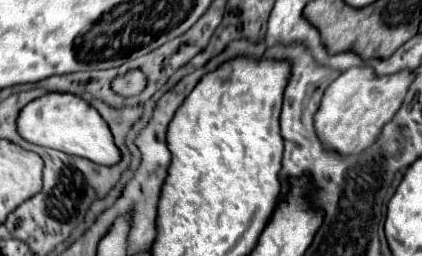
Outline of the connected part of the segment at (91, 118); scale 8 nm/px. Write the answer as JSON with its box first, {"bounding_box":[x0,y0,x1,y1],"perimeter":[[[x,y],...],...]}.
{"bounding_box":[18,92,120,164],"perimeter":[[[50,92],[26,104],[18,116],[18,132],[32,144],[54,148],[66,154],[88,158],[96,164],[106,164],[110,158],[120,158],[104,118],[80,96],[68,92]]]}

